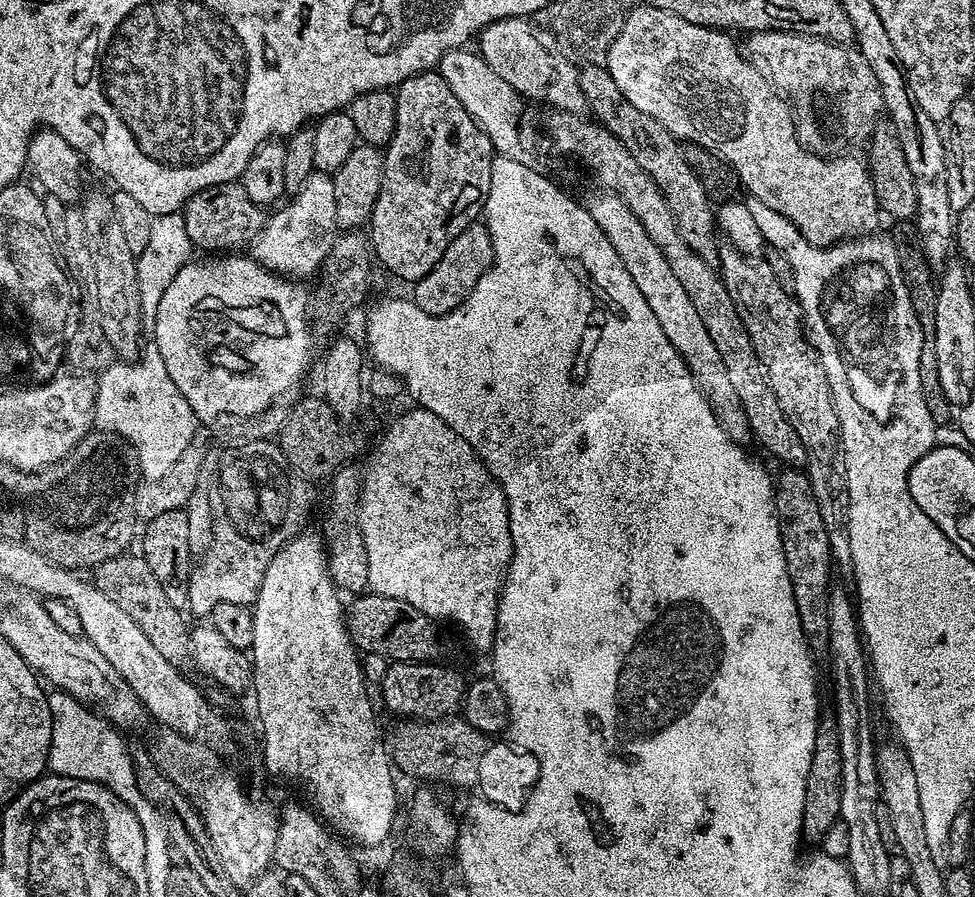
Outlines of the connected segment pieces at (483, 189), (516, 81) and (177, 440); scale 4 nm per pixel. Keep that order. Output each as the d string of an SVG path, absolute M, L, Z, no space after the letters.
M429 70L406 78L398 85L394 93L397 104L397 128L394 130L393 138L387 144L384 152L382 190L378 194L378 202L374 202L370 221L370 239L375 259L379 263L381 260L398 279L415 282L421 280L426 274L430 274L430 270L434 270L434 266L442 258L446 246L450 246L450 242L454 242L454 238L458 238L458 234L462 234L462 230L466 230L466 226L475 224L481 219L484 203L490 194L490 186L492 185L494 149L488 135L472 121L472 115L465 110L462 102L458 102L458 98L454 98L454 90L450 90L450 86L446 86L446 82L441 78L439 71Z
M511 16L505 20L495 20L478 34L478 51L494 74L499 74L505 82L510 82L514 90L529 101L553 104L557 112L583 113L588 102L580 85L580 68L566 58L566 54L556 47L551 27L531 24L531 19Z
M155 342L143 345L143 356L144 360L136 358L131 362L120 362L124 364L112 364L99 373L94 424L97 429L112 432L132 444L140 460L143 479L150 481L169 474L181 458L182 450L194 438L198 421L194 410L190 410L190 402L186 402L178 386L174 386Z

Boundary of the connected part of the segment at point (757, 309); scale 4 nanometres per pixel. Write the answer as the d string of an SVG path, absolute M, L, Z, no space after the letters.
M724 246L720 248L720 258L718 261L718 271L720 279L724 281L726 290L730 294L730 298L734 302L734 306L738 310L738 314L742 318L742 322L746 326L746 330L750 334L750 342L754 346L754 350L758 354L760 359L760 365L763 366L765 374L768 376L768 385L774 390L774 394L778 398L778 406L782 406L782 414L786 414L788 421L794 426L794 430L798 434L798 438L802 438L804 447L808 450L808 463L806 465L806 471L810 478L810 486L814 490L814 502L818 502L818 510L822 514L822 522L826 525L826 538L830 538L830 550L832 551L832 559L835 567L838 569L845 578L852 575L852 559L850 558L850 522L848 521L848 490L844 483L844 473L841 465L838 463L838 453L841 451L840 447L840 419L836 413L836 403L834 399L833 385L828 383L826 370L823 369L823 364L820 361L819 354L814 351L810 342L804 335L804 316L800 310L799 302L795 296L790 294L789 289L783 288L778 282L778 278L774 278L774 270L770 270L770 266L763 259L752 259L743 256L736 248L731 246Z

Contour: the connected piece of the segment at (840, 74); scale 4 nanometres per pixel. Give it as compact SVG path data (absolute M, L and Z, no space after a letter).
M754 32L747 39L747 55L762 65L769 81L783 93L794 109L796 134L808 151L828 154L833 150L843 149L840 147L851 140L867 141L871 137L873 126L884 112L884 99L878 78L874 78L874 70L870 70L866 58L862 58L855 47L834 44L816 36L803 36L800 32Z

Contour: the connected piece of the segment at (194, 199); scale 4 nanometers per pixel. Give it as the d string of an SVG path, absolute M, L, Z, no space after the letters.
M243 183L219 184L191 196L182 209L186 232L192 244L205 248L208 254L224 254L229 250L240 250L251 245L256 235L266 226L266 212L261 205L250 202Z

